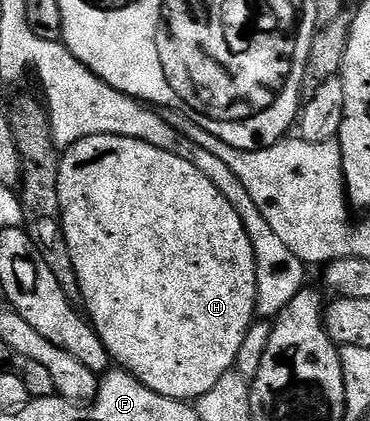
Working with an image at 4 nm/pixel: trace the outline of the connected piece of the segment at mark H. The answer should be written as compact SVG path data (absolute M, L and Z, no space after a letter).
M117 135L86 137L62 154L59 163L59 202L63 212L63 234L83 295L82 308L90 324L94 325L96 335L107 348L112 362L132 377L136 377L141 384L152 389L157 395L184 403L198 402L199 398L204 397L224 375L236 368L242 341L257 317L257 271L253 243L249 243L249 235L245 235L241 215L237 215L233 203L229 203L229 199L225 199L225 195L221 195L221 191L217 191L217 187L213 187L213 183L205 179L205 175L201 175L201 171L197 171L193 163L169 151L161 151L161 147L153 147L149 143Z

